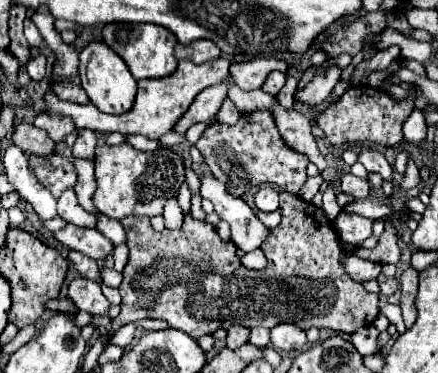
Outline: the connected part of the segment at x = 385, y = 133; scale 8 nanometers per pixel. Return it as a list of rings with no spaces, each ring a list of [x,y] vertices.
[[[351,86],[341,100],[331,104],[319,118],[317,126],[325,132],[327,142],[331,146],[343,146],[351,142],[371,142],[381,146],[395,146],[401,142],[401,126],[413,112],[415,90],[411,88],[411,96],[403,102],[393,100],[387,92],[379,92],[371,86]]]

